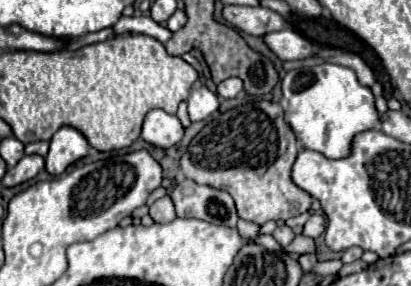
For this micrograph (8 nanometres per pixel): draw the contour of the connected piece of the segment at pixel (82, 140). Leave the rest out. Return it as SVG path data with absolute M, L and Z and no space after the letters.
M62 126L50 140L48 174L52 176L64 174L68 166L88 156L88 150L90 150L90 144L80 130L72 126Z

